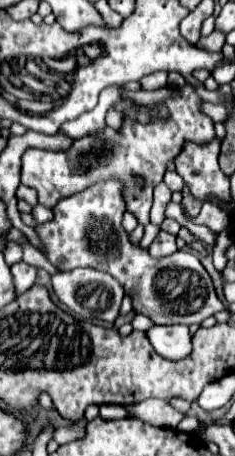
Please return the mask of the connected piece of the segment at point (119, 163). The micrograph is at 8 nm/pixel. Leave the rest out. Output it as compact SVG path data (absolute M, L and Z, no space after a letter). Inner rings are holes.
M185 85L179 89L179 97L175 99L167 99L165 101L167 107L169 107L169 121L157 121L157 123L149 123L149 125L139 125L139 123L133 123L133 121L123 121L123 129L121 131L113 131L111 127L107 127L101 137L83 137L83 139L77 139L71 149L67 151L47 151L47 149L27 149L23 153L23 167L21 167L21 183L27 185L27 187L33 187L37 189L39 193L39 203L45 205L45 207L55 207L57 201L69 197L69 195L75 195L79 191L83 191L83 187L91 187L93 183L97 181L103 181L103 179L111 179L111 177L121 177L123 183L127 183L125 187L125 203L127 203L127 211L135 213L135 217L139 219L139 223L147 225L149 223L149 209L151 209L151 203L153 203L153 187L163 181L163 173L165 173L165 163L175 159L175 155L179 155L181 147L183 147L183 141L195 141L195 143L207 143L215 137L215 131L213 131L213 121L203 115L199 111L199 95L193 91L191 85ZM135 175L141 175L145 177L147 185L143 189L139 189L135 185Z

